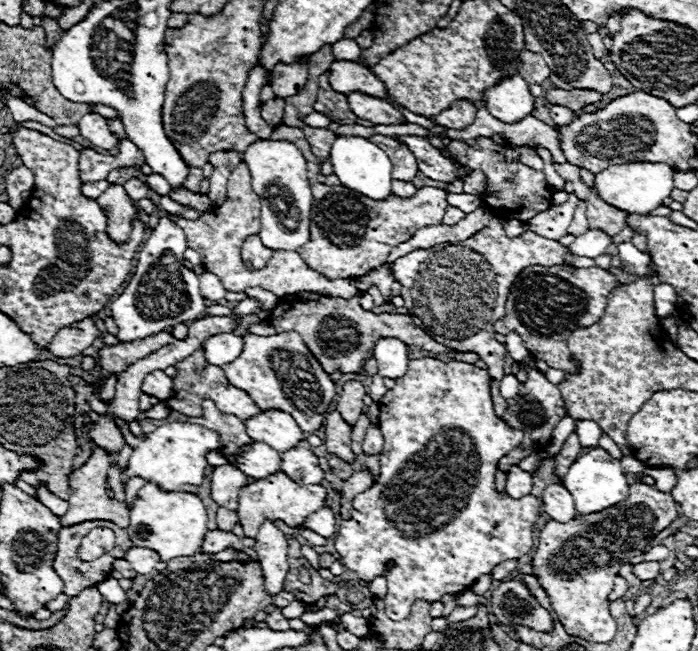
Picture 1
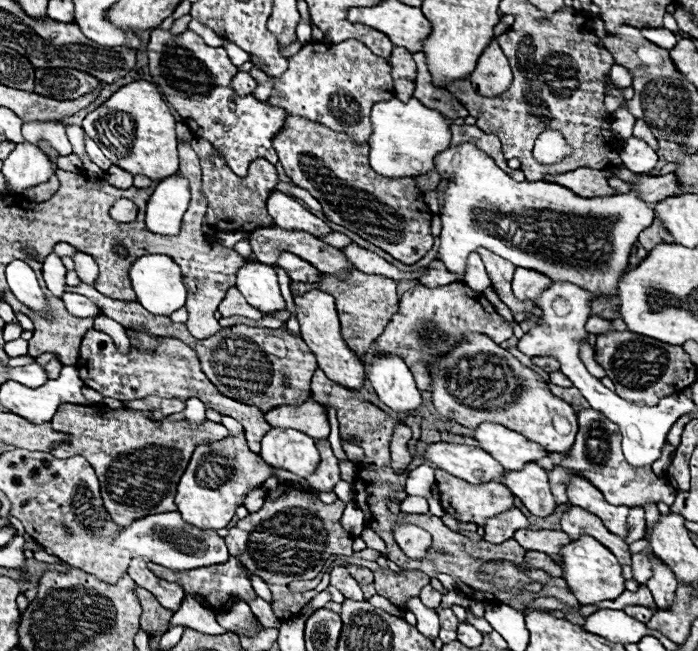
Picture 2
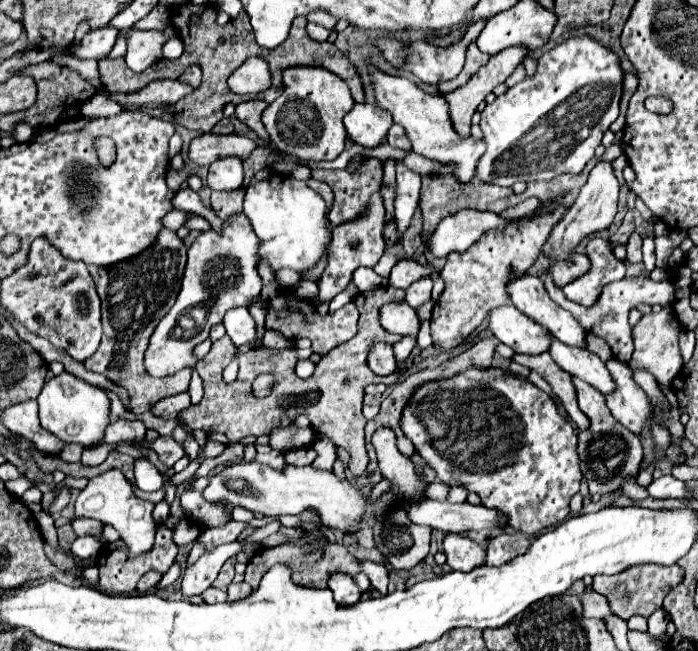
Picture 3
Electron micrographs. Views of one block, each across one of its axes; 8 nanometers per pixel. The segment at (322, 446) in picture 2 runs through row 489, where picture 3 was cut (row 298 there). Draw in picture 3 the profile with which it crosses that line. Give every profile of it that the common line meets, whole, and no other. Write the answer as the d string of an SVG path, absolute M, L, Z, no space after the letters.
M376 192L370 200L368 216L364 220L354 220L352 224L344 224L340 228L334 228L332 234L332 246L328 250L328 264L324 268L324 274L318 282L318 296L312 300L312 304L318 308L322 302L330 302L336 294L340 294L352 280L352 272L360 266L374 266L380 256L384 254L384 240L382 240L382 228L384 228L384 204L380 192Z

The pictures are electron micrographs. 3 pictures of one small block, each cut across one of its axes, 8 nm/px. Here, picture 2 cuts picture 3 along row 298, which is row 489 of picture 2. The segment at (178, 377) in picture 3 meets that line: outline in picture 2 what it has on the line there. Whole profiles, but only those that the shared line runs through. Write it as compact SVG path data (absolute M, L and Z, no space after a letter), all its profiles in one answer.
M64 404L52 418L52 428L68 434L68 442L52 446L50 454L56 454L56 458L70 458L76 454L88 458L100 478L104 508L120 526L148 514L174 512L178 480L184 474L184 468L198 442L216 442L228 436L224 426L210 420L206 420L200 428L168 420L156 426L150 416L152 414L130 408L110 410L104 404Z

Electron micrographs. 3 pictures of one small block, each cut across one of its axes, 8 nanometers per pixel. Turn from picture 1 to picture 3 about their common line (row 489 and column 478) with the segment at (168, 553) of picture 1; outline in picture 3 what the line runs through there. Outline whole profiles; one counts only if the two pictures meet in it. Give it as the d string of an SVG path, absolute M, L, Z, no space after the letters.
M368 64L368 74L372 78L376 104L390 110L394 122L400 124L404 128L406 136L410 138L412 150L416 154L422 154L422 156L426 156L430 160L438 160L442 164L454 162L456 164L454 176L460 182L470 182L474 178L476 162L484 154L484 142L482 140L472 142L472 140L464 140L464 138L456 136L452 124L448 122L448 104L446 104L446 100L442 96L426 94L412 80L400 78L400 76L390 76L390 74L382 72L380 68L376 68L374 64Z

